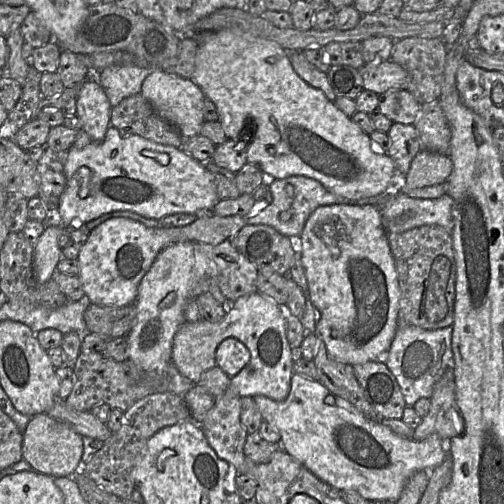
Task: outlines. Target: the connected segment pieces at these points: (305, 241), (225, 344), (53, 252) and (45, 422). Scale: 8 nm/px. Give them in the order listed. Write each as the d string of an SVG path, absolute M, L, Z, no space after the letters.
M336 204L315 209L297 241L307 279L308 297L316 311L315 334L323 341L329 355L341 363L353 366L380 360L395 337L400 289L387 235L377 206Z
M224 339L215 351L216 366L229 377L238 374L250 360L250 352L238 339Z
M46 226L34 244L33 271L36 280L40 283L51 279L62 258L62 249L58 245L59 235L60 227Z
M47 413L31 417L23 434L22 458L35 471L53 478L67 477L77 468L83 454L82 436L67 424L54 419Z

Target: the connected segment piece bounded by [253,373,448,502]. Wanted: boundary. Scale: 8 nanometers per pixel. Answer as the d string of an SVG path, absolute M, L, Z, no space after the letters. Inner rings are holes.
M293 373L291 377L290 391L285 400L275 401L273 399L270 399L268 397L261 396L261 395L254 396L253 400L262 415L263 421L267 421L278 430L280 434L280 446L282 450L284 450L287 454L295 458L298 462L300 462L305 468L307 468L317 478L329 484L330 486L336 488L337 490L356 491L363 498L373 502L378 500L391 500L396 502L399 499L407 481L415 472L420 470L431 471L437 466L440 466L443 463L448 453L448 444L446 446L446 442L444 442L438 434L431 434L430 436L428 436L427 438L421 441L416 441L416 440L413 440L412 438L407 439L407 438L400 437L397 434L393 433L390 428L383 425L380 421L376 421L368 418L362 412L357 410L347 400L331 393L330 390L328 390L321 382L307 379L296 373Z

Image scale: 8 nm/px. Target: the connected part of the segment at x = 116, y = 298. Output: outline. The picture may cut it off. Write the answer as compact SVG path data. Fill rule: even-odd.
M210 212L198 215L196 220L187 226L175 228L147 227L131 218L112 217L89 232L77 257L77 276L90 303L116 307L130 305L135 302L142 278L166 246L185 241L219 244L231 239L245 225L246 219L241 215L223 217Z

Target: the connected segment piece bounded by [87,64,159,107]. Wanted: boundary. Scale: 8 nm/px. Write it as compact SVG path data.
M134 64L112 65L103 70L88 70L87 78L100 84L112 107L123 99L141 92L142 83L155 68L143 68Z

